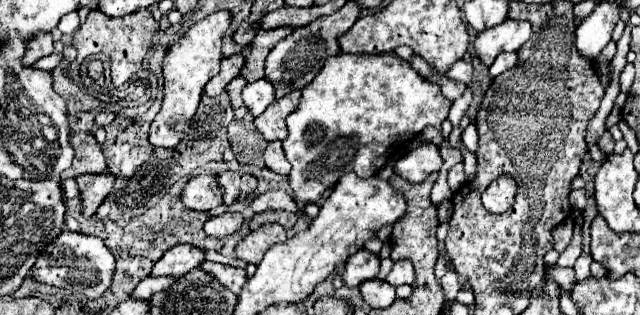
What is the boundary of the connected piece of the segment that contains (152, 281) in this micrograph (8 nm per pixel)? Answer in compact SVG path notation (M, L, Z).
M148 276L148 278L144 278L144 280L136 286L136 290L132 292L132 296L134 296L134 298L150 298L152 294L162 292L164 288L168 290L176 280L180 280L180 278L178 278L178 276L176 276L176 278L172 278L172 276L162 276L162 278L152 278L152 276Z

